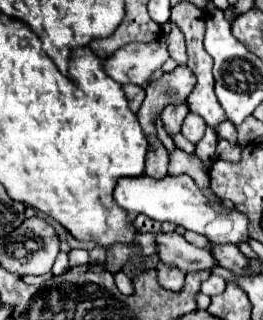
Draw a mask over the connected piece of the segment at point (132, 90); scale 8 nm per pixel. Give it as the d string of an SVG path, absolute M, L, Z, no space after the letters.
M126 84L124 86L124 94L128 98L128 104L130 104L130 110L132 112L138 112L142 100L144 100L144 88L142 86L136 86L136 84Z

